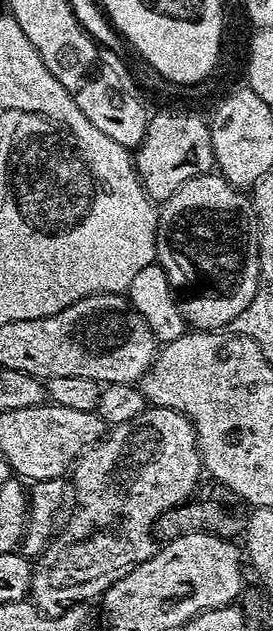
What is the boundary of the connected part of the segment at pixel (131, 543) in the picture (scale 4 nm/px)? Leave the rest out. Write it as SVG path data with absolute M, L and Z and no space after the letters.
M147 407L147 409L128 423L120 423L113 426L107 432L106 436L101 441L91 445L72 466L72 474L74 473L74 489L72 485L72 501L78 506L74 509L74 514L70 517L70 522L66 526L59 528L57 532L51 536L45 549L41 550L39 561L35 560L32 565L30 574L30 591L28 594L29 600L41 613L49 613L57 615L64 609L69 609L71 605L79 603L90 603L101 598L108 587L112 587L112 583L119 581L124 575L128 575L140 563L144 563L156 552L156 541L152 536L151 529L154 525L154 520L164 511L168 511L172 507L182 504L198 489L200 478L203 476L204 470L202 467L202 457L198 453L198 440L194 434L194 425L183 416L182 413L177 413L171 409L159 409L157 407Z

